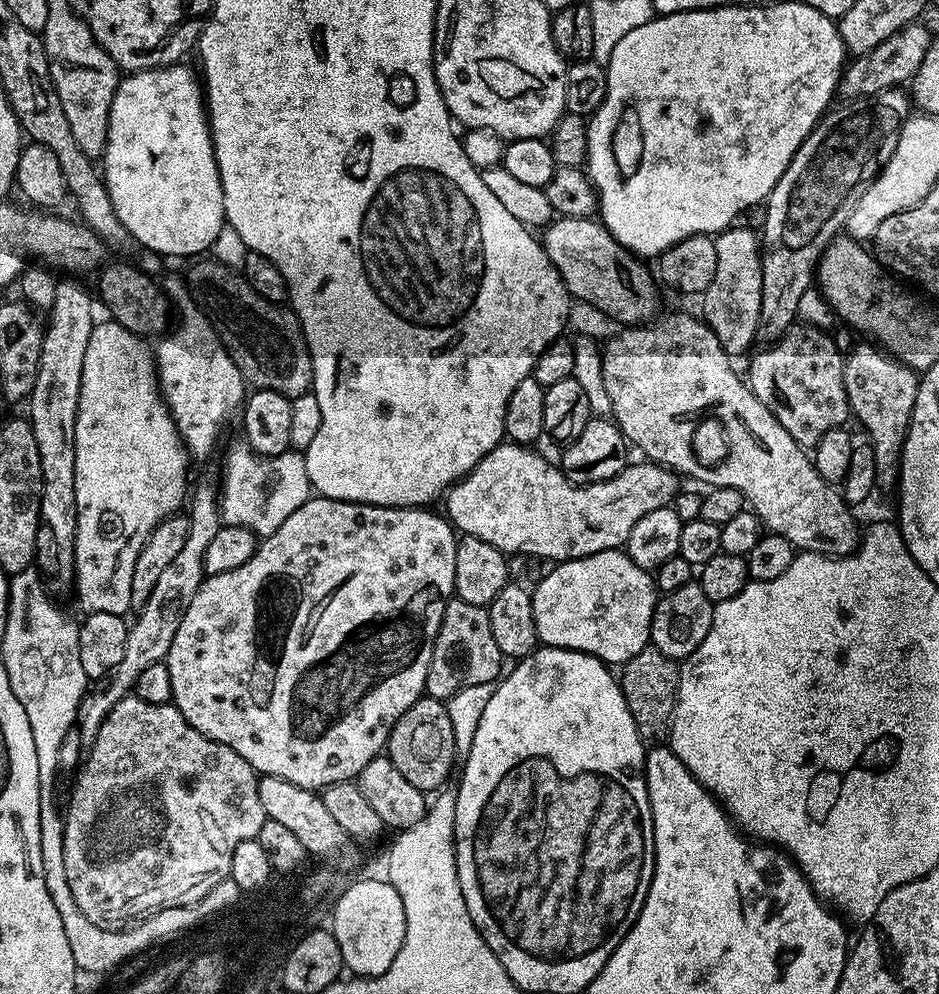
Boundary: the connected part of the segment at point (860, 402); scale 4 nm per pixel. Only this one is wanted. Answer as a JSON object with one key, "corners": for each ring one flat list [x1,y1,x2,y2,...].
{"corners":[[857,343,844,356,844,385,849,413,854,420,856,416,857,422,868,431,866,440,874,450,876,487,882,493,891,488,893,491,900,482,900,455,904,449,914,402,918,398,920,376,875,343,867,343]]}

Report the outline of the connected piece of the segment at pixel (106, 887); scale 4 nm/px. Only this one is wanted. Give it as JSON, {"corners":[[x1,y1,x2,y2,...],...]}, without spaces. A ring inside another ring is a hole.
{"corners":[[129,694,110,710,108,717,102,722,98,730,98,738,87,749,84,765,76,776,76,785,72,788,72,797,66,800,66,815,64,816,64,849,66,850,66,882,70,882,70,894,90,918,90,922,99,928,119,929,129,922,139,921,141,918,158,911,160,908,173,908,186,904,199,904,204,897,218,886,218,882,230,877,230,858,234,856,234,846,238,842,254,840,262,830,265,822,262,801,258,798,258,774,230,746,214,742,206,738,182,714,176,709,176,705,169,702,166,704,151,704,142,702,134,694]]}

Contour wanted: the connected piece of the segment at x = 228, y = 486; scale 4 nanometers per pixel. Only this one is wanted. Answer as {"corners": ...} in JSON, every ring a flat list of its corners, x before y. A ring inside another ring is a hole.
{"corners":[[239,443,229,450,224,460,224,484,219,485,220,519,225,525,245,527,263,538,274,534,313,495,314,489,310,474,306,474,303,451,258,456,247,443]]}

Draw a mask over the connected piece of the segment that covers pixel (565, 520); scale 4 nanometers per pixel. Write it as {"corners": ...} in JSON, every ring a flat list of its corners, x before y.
{"corners":[[501,442,478,462,478,466,474,466,474,470,452,485,443,497,442,505,453,529,466,536,482,538,482,542,490,542,490,546,505,554,517,552,520,556,541,556,544,560,552,560,548,562,581,560,590,554,627,545,634,522,646,518,646,514,654,510,669,507,680,488,677,473,651,462,629,463,620,473,604,481,572,484,555,463,552,465,536,450,532,446]]}

